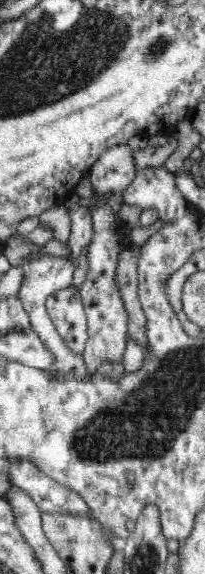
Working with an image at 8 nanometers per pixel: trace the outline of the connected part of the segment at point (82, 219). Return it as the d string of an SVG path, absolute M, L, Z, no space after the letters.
M79 207L71 212L71 234L66 242L69 250L68 261L78 264L83 248L90 243L93 236L93 218L89 210Z

